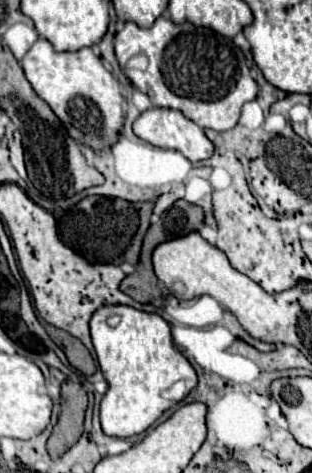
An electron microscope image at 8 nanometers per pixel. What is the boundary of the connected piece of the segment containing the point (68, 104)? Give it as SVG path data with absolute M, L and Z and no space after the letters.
M39 38L21 60L21 66L37 96L49 104L73 140L83 142L93 150L109 150L117 142L125 122L125 98L121 84L111 72L105 70L101 58L91 48L81 48L77 52L55 52L45 38Z

